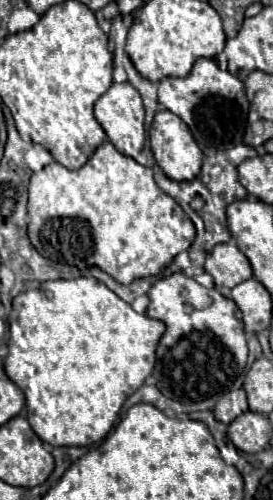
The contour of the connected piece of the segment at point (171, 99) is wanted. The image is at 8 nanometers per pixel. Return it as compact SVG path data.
M198 59L186 77L166 77L158 83L158 103L176 113L192 131L202 149L228 149L242 141L248 117L248 99L244 83L228 71L222 71L214 59Z

